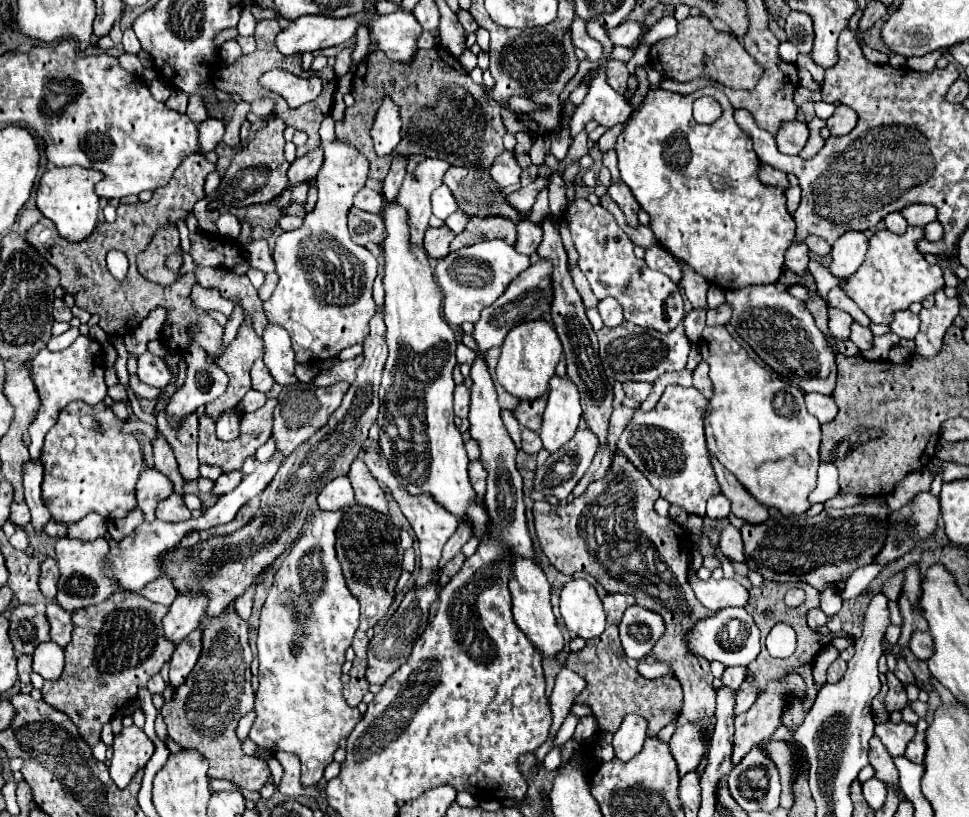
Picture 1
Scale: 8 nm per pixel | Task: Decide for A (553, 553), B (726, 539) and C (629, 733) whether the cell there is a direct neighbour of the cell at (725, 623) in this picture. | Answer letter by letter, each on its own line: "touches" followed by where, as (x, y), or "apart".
A: touches (690, 633)
B: apart
C: apart

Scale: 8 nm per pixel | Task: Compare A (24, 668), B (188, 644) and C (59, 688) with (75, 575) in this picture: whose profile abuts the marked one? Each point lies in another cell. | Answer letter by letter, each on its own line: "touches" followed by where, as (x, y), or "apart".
A: apart
B: apart
C: touches (96, 603)

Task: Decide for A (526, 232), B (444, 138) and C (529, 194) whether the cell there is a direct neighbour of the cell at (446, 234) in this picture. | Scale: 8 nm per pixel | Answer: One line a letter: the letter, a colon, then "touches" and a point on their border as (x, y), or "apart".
A: apart
B: apart
C: apart

